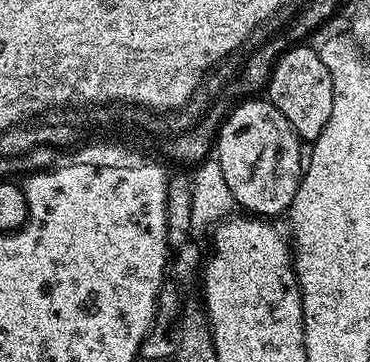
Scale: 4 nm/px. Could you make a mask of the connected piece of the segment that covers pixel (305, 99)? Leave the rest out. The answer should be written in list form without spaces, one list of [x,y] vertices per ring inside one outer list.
[[[294,44],[278,59],[268,79],[268,100],[282,113],[284,120],[292,124],[303,143],[312,144],[324,132],[324,124],[328,124],[332,116],[332,76],[328,68],[324,68],[324,60],[320,60],[317,49],[310,44]]]

